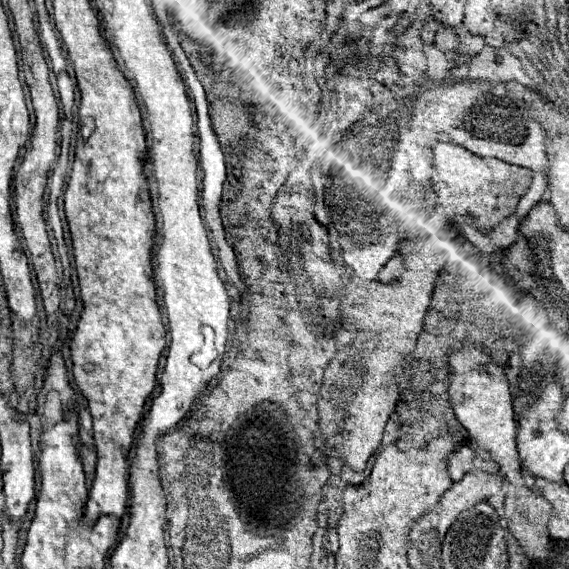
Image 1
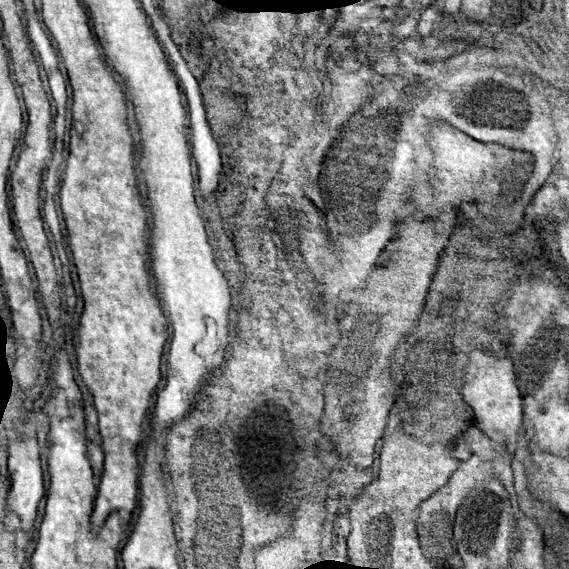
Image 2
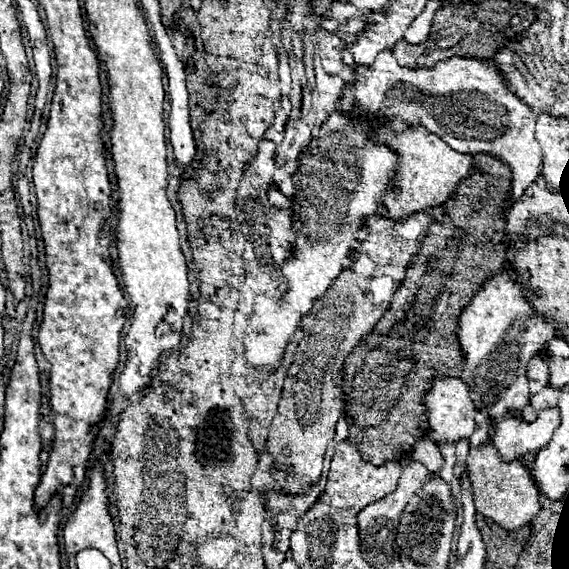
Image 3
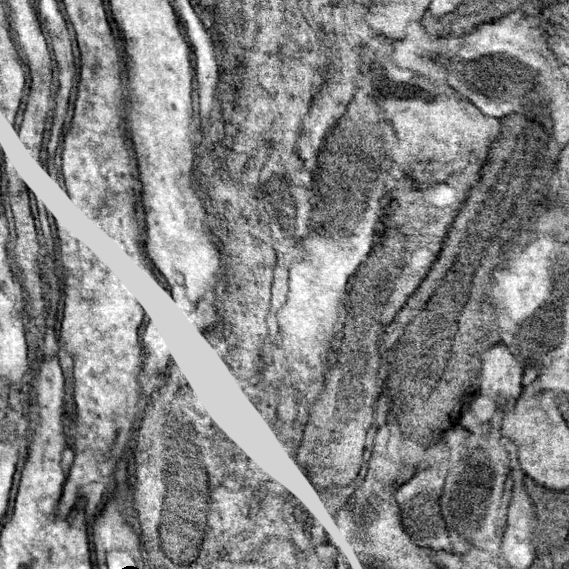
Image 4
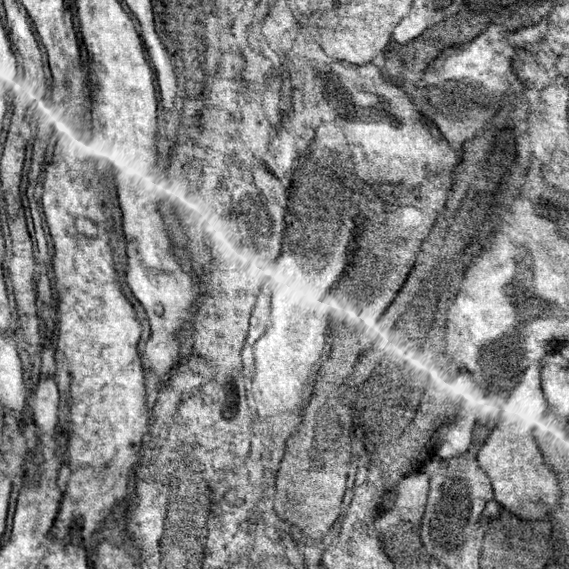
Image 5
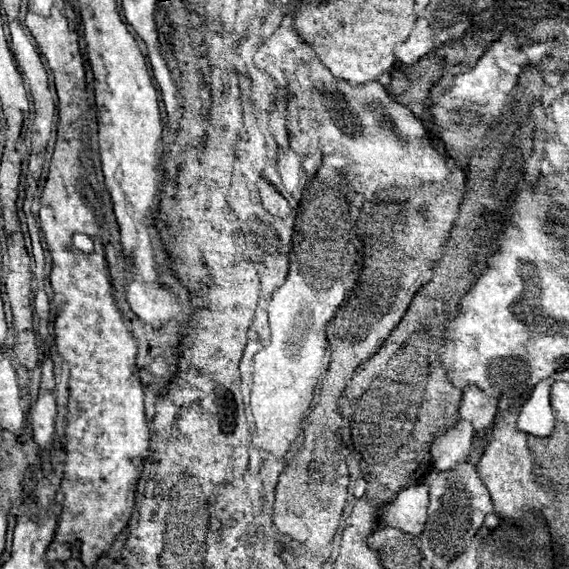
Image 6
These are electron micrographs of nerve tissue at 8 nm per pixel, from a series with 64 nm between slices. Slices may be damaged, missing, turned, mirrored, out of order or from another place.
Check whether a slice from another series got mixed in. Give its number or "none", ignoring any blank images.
none

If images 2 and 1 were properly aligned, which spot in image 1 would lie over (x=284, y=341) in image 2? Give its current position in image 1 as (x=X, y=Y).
(x=281, y=354)

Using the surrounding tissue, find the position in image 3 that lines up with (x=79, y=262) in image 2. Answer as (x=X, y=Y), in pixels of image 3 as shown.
(x=48, y=236)

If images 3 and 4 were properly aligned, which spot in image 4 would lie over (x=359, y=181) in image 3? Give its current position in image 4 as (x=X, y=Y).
(x=387, y=155)

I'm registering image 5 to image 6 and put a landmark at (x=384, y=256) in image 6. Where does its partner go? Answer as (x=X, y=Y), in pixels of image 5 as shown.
(x=377, y=237)

